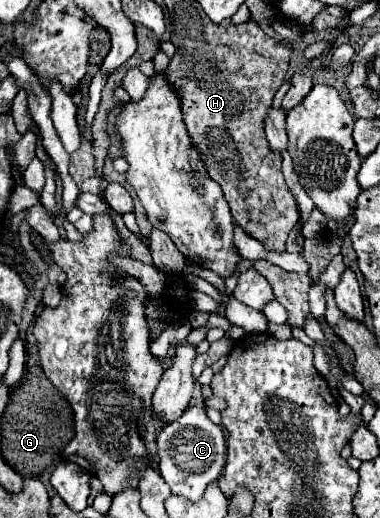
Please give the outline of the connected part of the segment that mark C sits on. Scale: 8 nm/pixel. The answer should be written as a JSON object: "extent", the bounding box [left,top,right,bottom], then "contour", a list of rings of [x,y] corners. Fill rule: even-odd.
{"extent":[159,407,225,501],"contour":[[[187,407],[183,415],[169,421],[159,437],[159,471],[175,495],[199,501],[209,483],[215,483],[225,467],[225,437],[219,425],[215,425],[203,407]]]}

